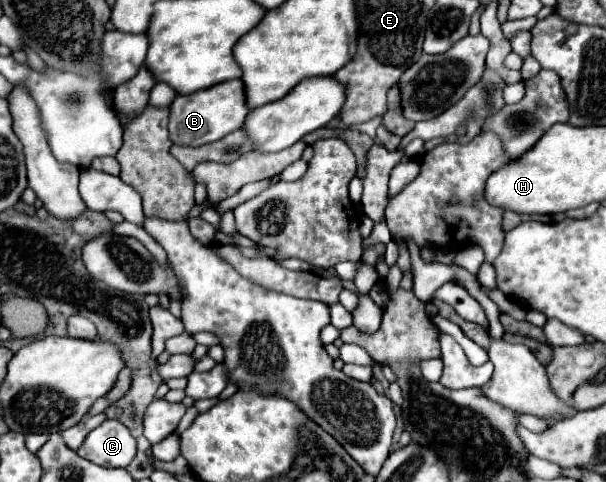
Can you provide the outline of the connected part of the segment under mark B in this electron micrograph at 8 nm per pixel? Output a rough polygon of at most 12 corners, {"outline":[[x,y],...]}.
{"outline":[[241,79],[177,95],[169,139],[199,147],[241,129]]}

